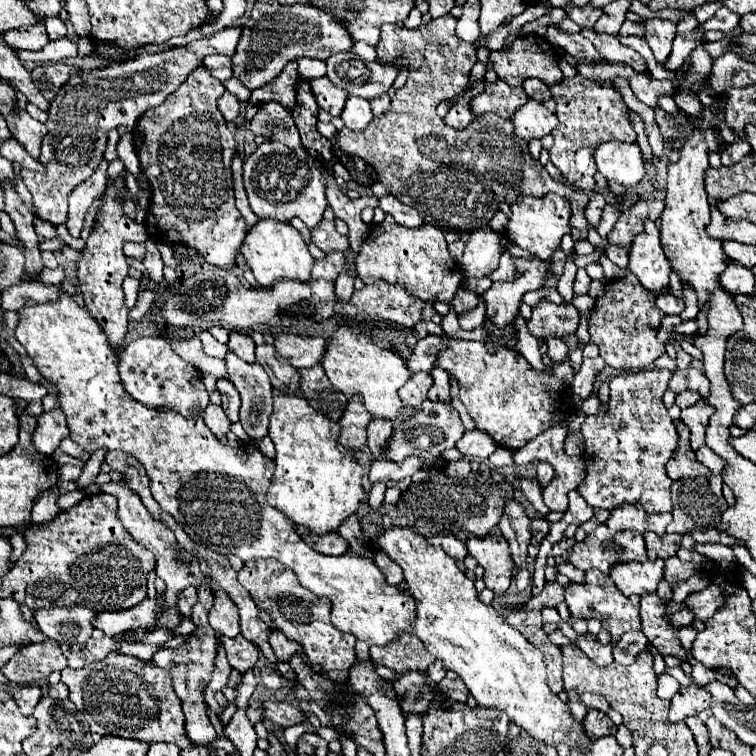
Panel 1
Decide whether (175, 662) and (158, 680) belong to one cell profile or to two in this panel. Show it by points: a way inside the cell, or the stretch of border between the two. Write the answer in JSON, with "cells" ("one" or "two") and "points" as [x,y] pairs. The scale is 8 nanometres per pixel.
{"cells":"two","points":[[152,660],[156,666],[171,672],[175,693],[182,703],[186,734],[192,741],[192,746]]}

